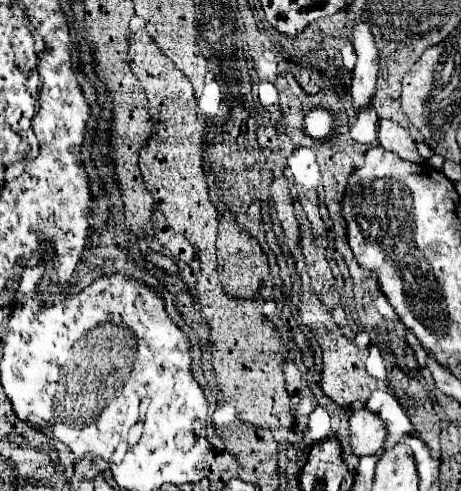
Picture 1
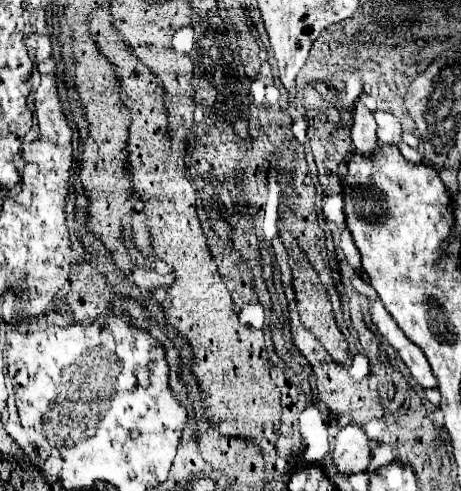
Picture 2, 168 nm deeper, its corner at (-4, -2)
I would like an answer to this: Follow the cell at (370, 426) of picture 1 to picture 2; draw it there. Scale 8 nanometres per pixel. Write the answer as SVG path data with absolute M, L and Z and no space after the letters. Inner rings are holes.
M360 426L340 428L336 436L336 446L332 452L332 460L340 472L364 472L372 460L370 438Z

